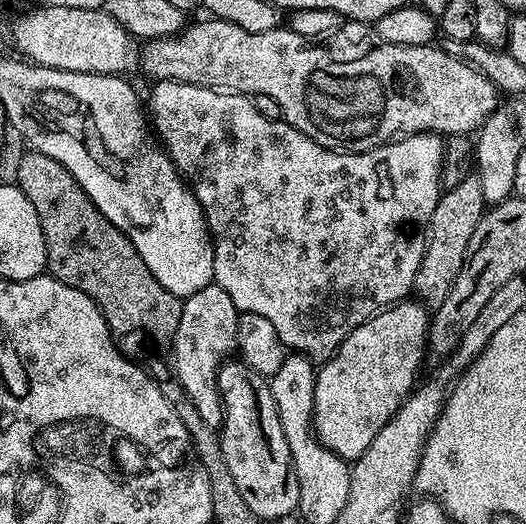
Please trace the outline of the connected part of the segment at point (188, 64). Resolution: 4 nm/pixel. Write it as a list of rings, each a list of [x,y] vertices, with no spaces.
[[[213,17],[203,18],[203,23],[194,23],[191,22],[189,25],[182,28],[178,34],[173,35],[172,37],[164,37],[163,39],[151,39],[149,42],[145,44],[146,48],[141,48],[140,51],[140,67],[143,67],[144,70],[147,71],[148,74],[151,75],[151,80],[157,81],[160,79],[175,79],[176,81],[180,81],[181,83],[191,83],[192,85],[200,85],[201,87],[217,87],[223,91],[233,91],[235,93],[241,93],[247,97],[252,95],[263,95],[264,97],[273,97],[278,104],[280,104],[280,109],[282,110],[282,119],[285,122],[291,123],[297,131],[300,133],[304,133],[308,137],[312,137],[312,141],[316,141],[320,145],[324,145],[328,149],[332,149],[333,151],[367,151],[368,149],[376,149],[380,145],[384,145],[385,143],[391,142],[395,138],[395,136],[401,137],[404,135],[419,135],[422,131],[429,131],[435,135],[440,136],[448,136],[448,135],[465,135],[467,133],[477,132],[478,128],[485,123],[486,119],[489,115],[491,115],[495,109],[498,108],[500,102],[500,92],[497,87],[492,85],[492,81],[488,81],[488,77],[484,77],[482,74],[476,70],[475,67],[470,66],[470,64],[466,63],[462,59],[457,59],[456,57],[452,57],[438,45],[427,45],[425,47],[417,47],[416,45],[392,45],[388,41],[384,41],[379,37],[377,30],[369,23],[355,23],[353,21],[343,22],[341,25],[342,28],[339,31],[334,31],[330,36],[327,37],[323,43],[306,43],[306,39],[301,35],[298,31],[285,31],[282,25],[276,26],[270,31],[265,31],[264,33],[248,33],[248,29],[240,29],[240,25],[232,25],[228,21],[224,21],[223,19],[216,19]]]

